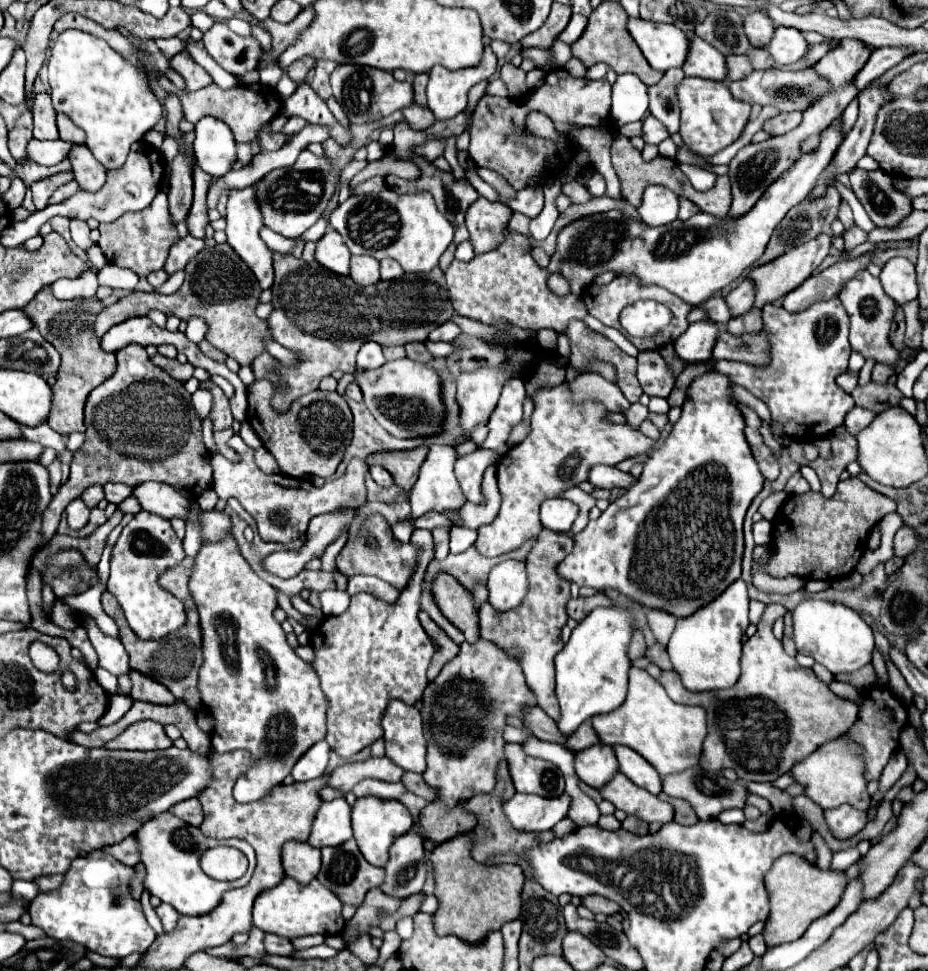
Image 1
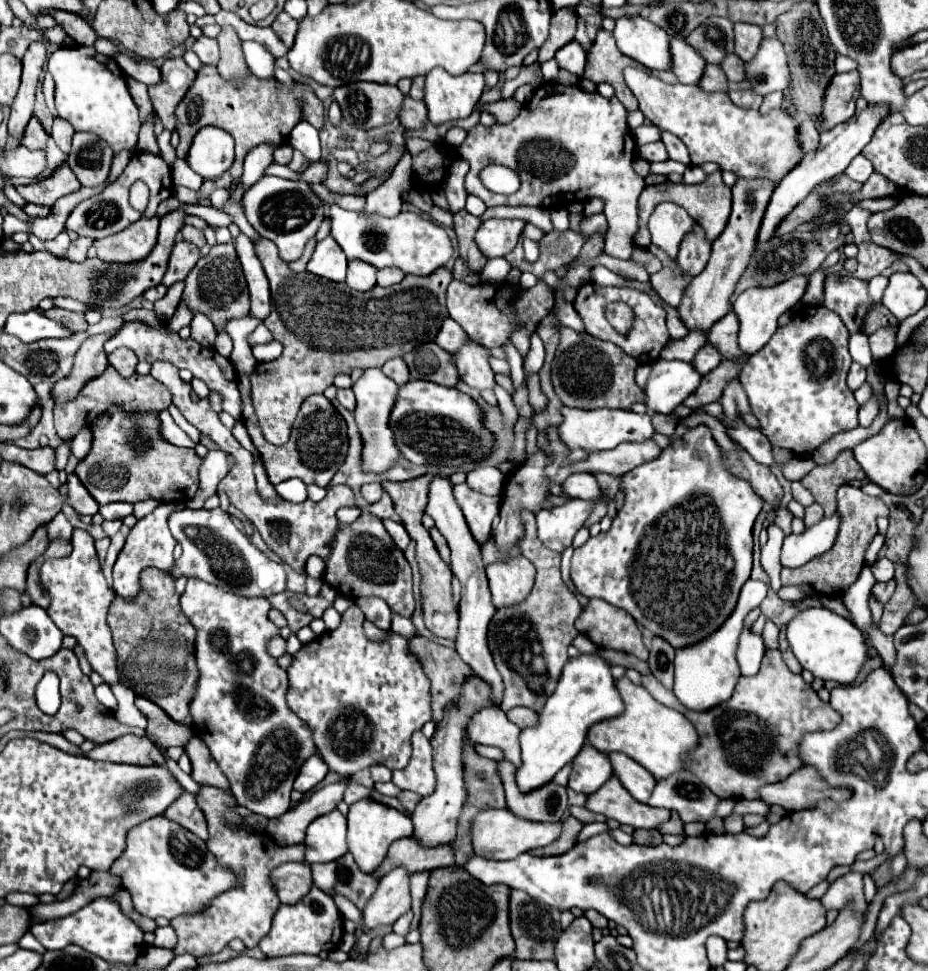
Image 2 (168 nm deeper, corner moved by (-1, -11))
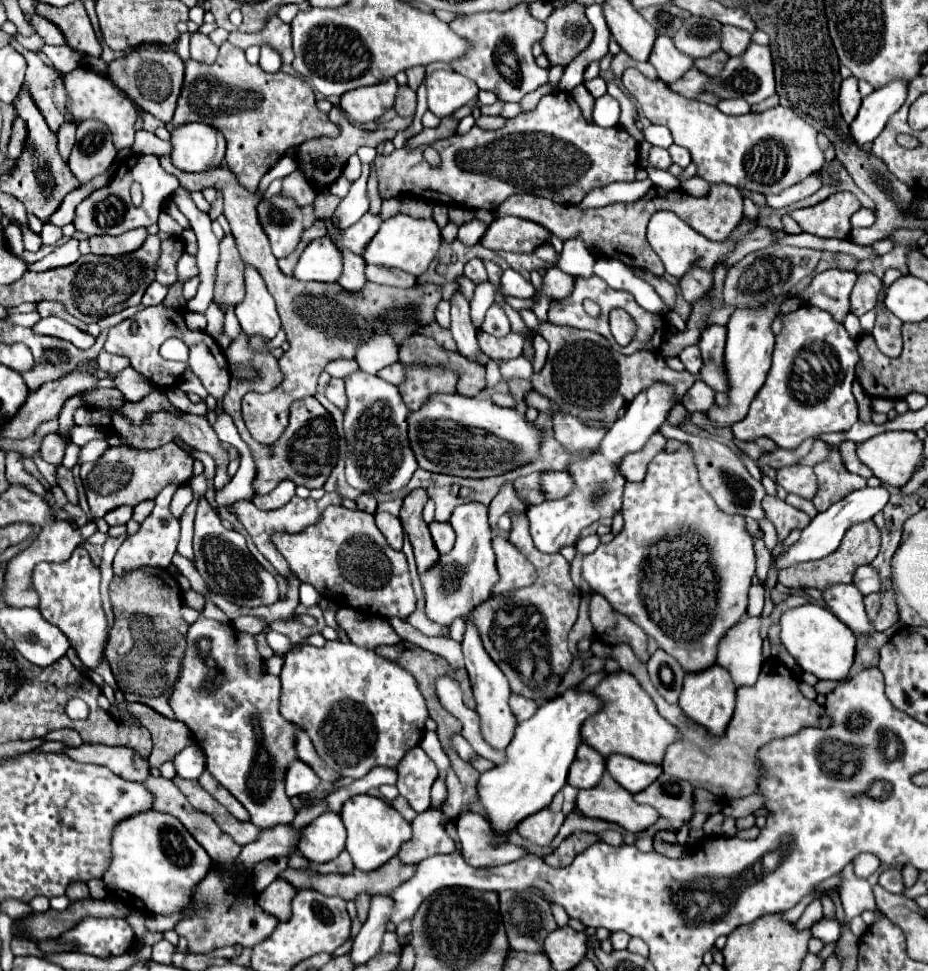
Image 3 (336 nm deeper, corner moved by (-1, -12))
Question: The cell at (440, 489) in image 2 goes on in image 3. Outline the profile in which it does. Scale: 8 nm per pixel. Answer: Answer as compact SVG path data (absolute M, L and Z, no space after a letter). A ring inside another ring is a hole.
M466 620L466 632L464 632L464 640L462 640L462 652L464 652L466 670L470 674L470 682L472 682L472 690L474 690L474 698L476 698L476 712L480 714L482 734L484 734L486 742L490 742L494 748L502 750L512 740L514 728L516 728L514 714L510 712L510 706L508 706L510 686L508 686L506 676L496 666L496 662L492 662L492 658L484 650L480 634L478 634L478 628L476 628L476 624L472 620Z

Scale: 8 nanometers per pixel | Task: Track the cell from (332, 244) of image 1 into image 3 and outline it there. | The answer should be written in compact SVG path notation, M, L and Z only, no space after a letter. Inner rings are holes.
M324 236L312 240L302 252L294 278L298 280L316 280L316 282L338 282L342 272L342 252L334 242Z

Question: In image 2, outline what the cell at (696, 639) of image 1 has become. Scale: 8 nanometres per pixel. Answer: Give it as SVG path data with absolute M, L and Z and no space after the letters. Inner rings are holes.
M748 579L746 585L742 587L736 611L724 623L724 627L720 627L720 631L716 631L716 635L710 635L708 639L704 639L704 643L696 643L696 647L684 647L684 651L676 651L674 695L678 697L678 701L684 707L688 707L692 711L708 711L732 697L734 687L740 679L740 667L736 667L736 657L734 657L736 639L740 637L740 631L744 627L746 613L764 601L766 591L768 591L768 585L764 581Z

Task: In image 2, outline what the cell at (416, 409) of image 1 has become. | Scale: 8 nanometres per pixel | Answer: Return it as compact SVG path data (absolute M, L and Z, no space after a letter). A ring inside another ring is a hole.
M408 381L400 387L390 423L396 445L414 465L462 467L488 457L494 449L494 433L484 427L482 407L470 395L464 395L454 387Z

